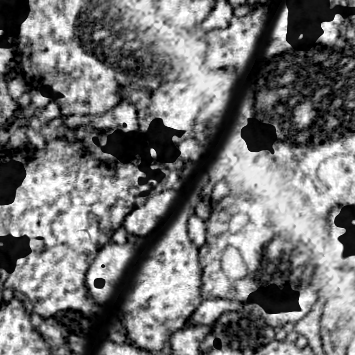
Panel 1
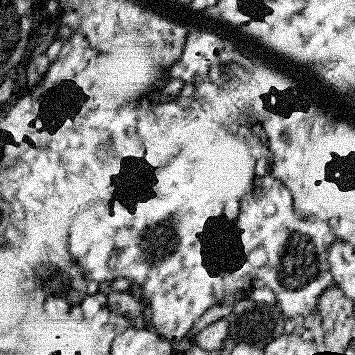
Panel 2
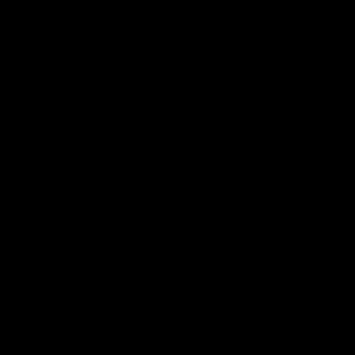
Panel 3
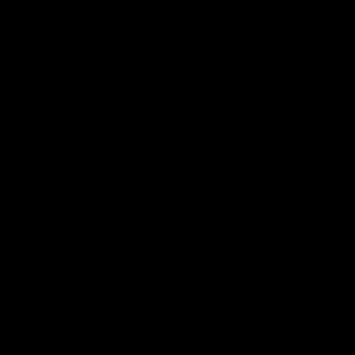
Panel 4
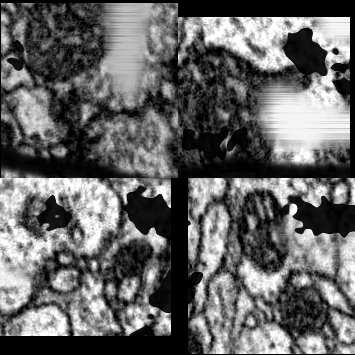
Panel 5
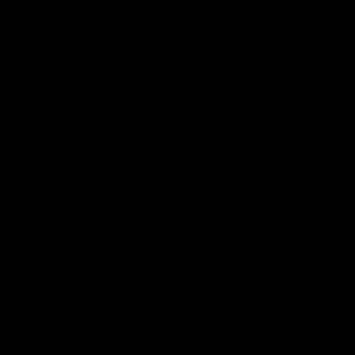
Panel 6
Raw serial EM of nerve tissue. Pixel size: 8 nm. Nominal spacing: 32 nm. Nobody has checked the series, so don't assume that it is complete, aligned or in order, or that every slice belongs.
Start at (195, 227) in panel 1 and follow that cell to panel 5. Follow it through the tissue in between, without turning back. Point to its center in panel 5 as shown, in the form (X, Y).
(340, 195)

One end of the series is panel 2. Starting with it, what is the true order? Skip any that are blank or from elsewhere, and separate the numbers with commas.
2, 5, 1

